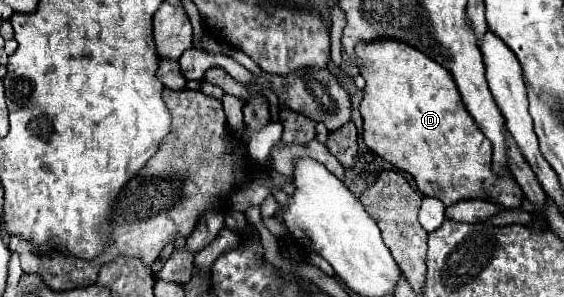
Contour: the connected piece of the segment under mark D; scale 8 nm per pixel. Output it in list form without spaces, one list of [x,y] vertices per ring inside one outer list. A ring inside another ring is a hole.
[[[377,39],[355,47],[365,91],[359,105],[363,117],[363,141],[385,161],[413,175],[421,195],[439,199],[445,207],[463,199],[489,199],[503,207],[521,207],[523,193],[513,177],[499,177],[491,171],[491,143],[481,133],[469,111],[465,109],[451,73],[429,59],[425,53],[397,39]]]

